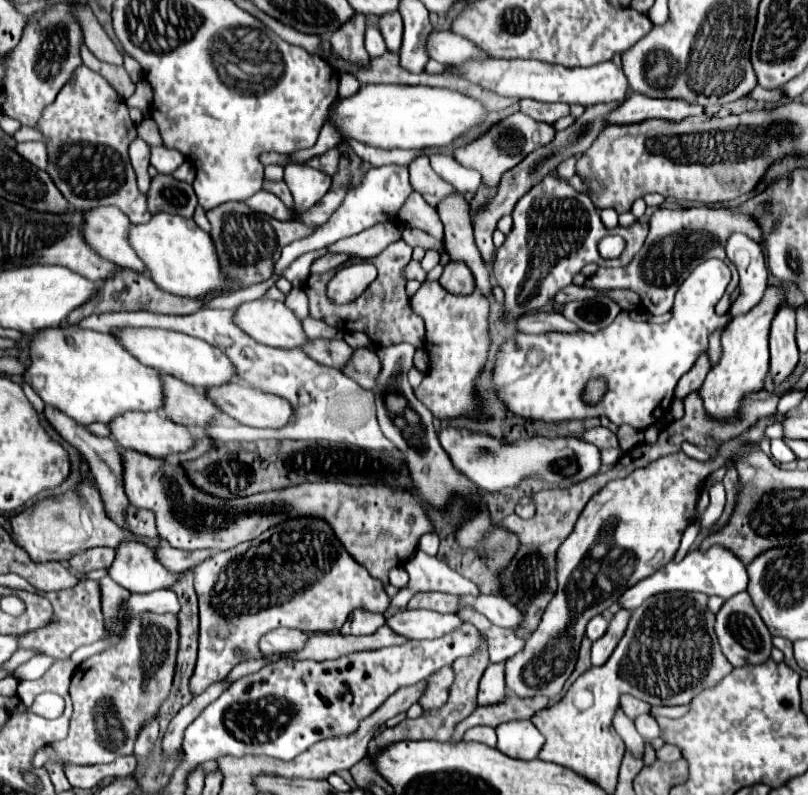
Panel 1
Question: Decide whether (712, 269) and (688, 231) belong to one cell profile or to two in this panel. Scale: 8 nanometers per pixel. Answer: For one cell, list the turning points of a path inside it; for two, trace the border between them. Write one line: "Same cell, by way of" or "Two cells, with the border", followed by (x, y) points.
Two cells, with the border (671, 312), (676, 291), (684, 282), (684, 279), (688, 277), (689, 272), (692, 272), (700, 263), (711, 258), (718, 258), (727, 263)

